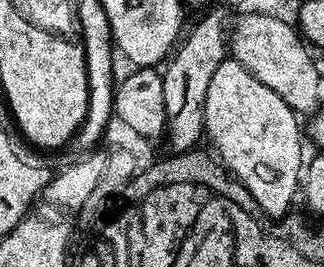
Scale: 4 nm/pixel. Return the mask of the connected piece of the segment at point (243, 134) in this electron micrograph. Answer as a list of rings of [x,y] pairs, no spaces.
[[[228,58],[217,66],[213,78],[209,78],[209,94],[205,94],[205,126],[206,139],[211,139],[210,147],[220,164],[253,194],[257,206],[265,215],[282,218],[292,211],[291,203],[297,200],[301,188],[301,173],[305,167],[303,156],[303,136],[299,133],[300,117],[269,86],[257,82],[245,66],[241,66],[233,58]]]

